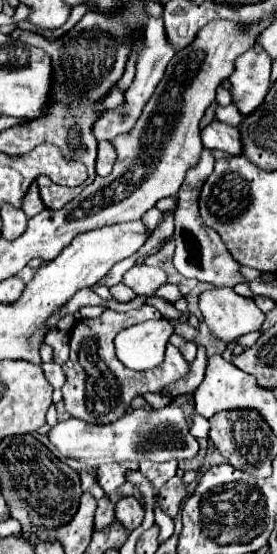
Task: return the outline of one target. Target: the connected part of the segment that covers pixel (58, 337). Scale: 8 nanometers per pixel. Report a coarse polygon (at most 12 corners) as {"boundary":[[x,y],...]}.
{"boundary":[[60,329],[46,335],[54,347],[54,361],[62,365],[68,359],[68,335]]}

